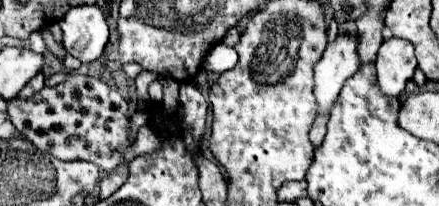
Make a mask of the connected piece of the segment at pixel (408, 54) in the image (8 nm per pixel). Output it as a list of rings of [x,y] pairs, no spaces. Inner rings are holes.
[[[387,39],[377,53],[377,81],[385,95],[397,97],[417,69],[413,45],[405,39]]]

